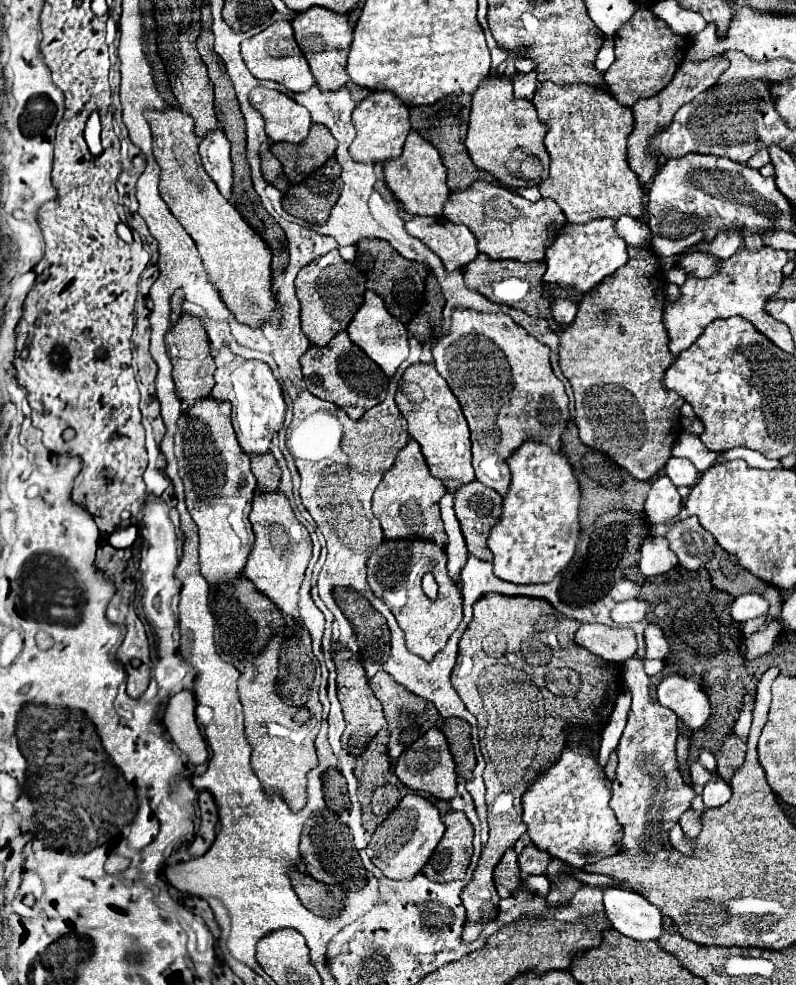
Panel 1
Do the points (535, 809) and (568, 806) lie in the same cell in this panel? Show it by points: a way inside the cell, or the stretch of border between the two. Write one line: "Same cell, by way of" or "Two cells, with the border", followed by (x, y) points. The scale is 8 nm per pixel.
Same cell, by way of (565, 799)

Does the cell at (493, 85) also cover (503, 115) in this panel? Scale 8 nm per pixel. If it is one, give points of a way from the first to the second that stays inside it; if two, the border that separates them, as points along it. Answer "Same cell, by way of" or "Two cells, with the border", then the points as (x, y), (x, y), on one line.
Same cell, by way of (492, 101)

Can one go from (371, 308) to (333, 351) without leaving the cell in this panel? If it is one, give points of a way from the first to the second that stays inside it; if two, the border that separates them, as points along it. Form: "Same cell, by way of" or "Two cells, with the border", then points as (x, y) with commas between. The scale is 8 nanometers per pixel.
Two cells, with the border (346, 331), (350, 340), (356, 346), (359, 346), (380, 366), (384, 374), (389, 377)

